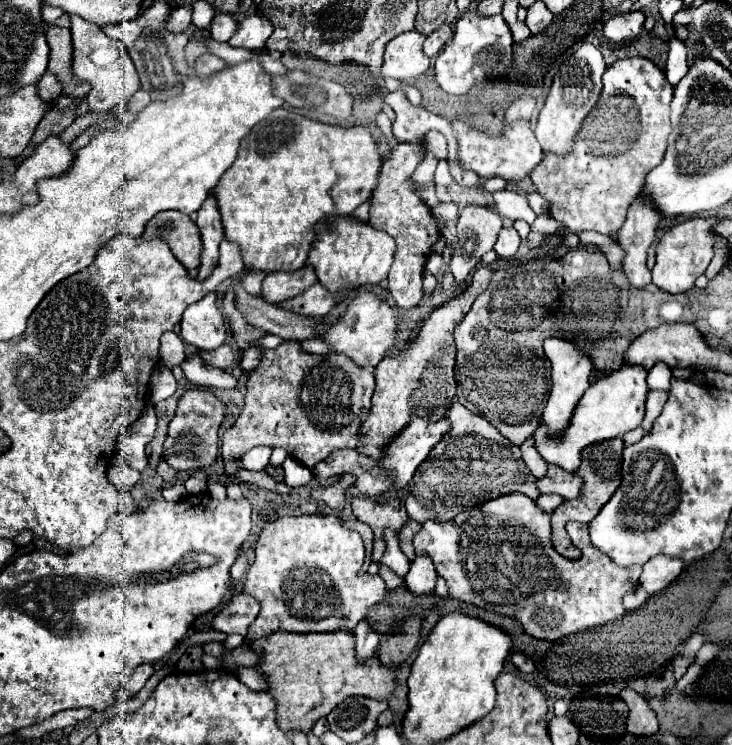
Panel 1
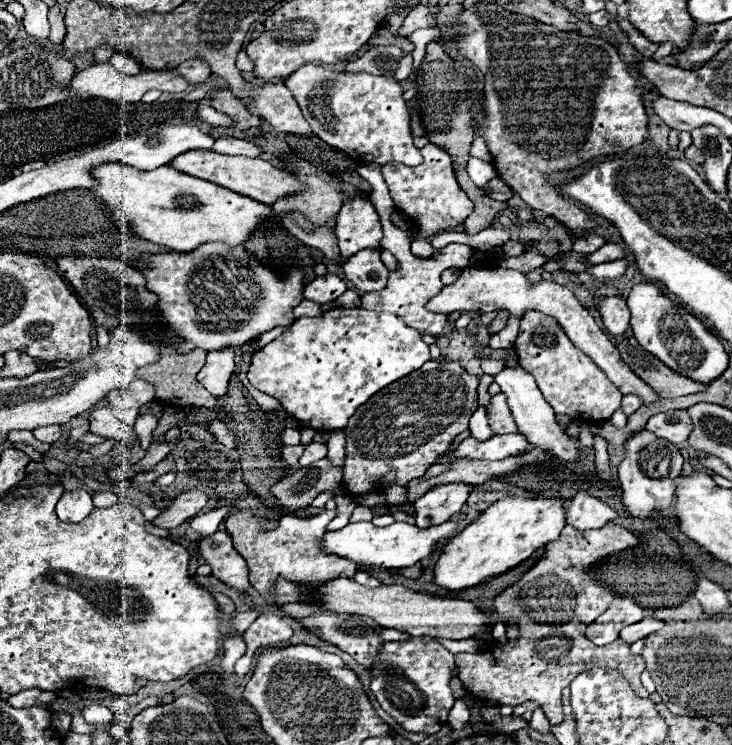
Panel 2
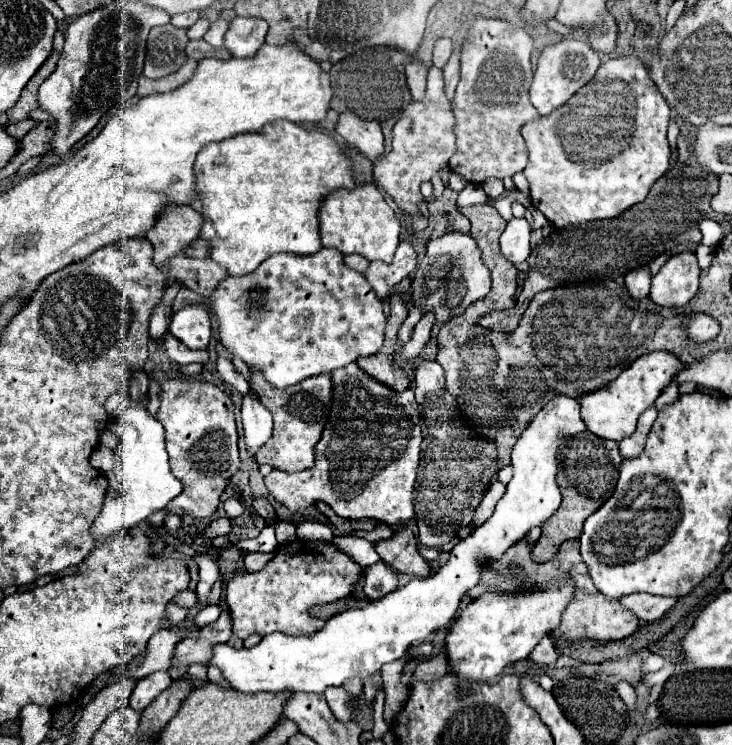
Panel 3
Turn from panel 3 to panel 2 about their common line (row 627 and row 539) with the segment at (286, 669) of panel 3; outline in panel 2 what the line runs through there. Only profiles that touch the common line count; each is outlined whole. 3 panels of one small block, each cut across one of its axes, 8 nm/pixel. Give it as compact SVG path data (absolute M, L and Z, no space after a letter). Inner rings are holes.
M446 520L430 528L418 528L408 522L394 522L390 526L374 526L372 522L350 522L348 526L324 534L324 550L328 554L342 556L362 566L382 566L382 568L408 568L430 556L432 546L438 542L448 542L456 532L456 522Z

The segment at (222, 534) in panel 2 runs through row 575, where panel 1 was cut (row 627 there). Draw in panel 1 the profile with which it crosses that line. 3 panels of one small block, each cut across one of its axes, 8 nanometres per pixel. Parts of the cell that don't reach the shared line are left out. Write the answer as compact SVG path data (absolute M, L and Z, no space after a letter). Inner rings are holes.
M234 594L232 600L214 616L212 628L222 634L242 634L246 636L248 626L256 620L260 604L246 594Z

